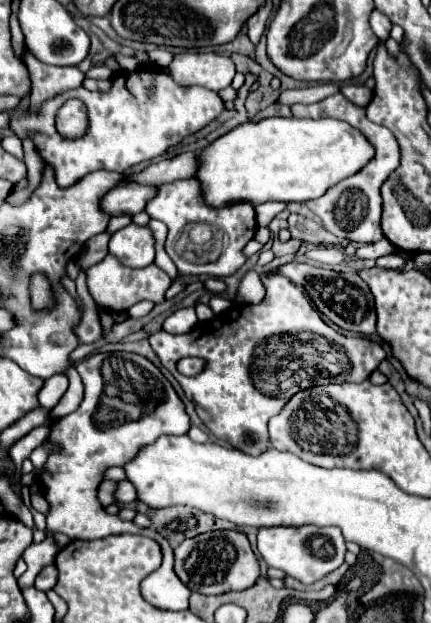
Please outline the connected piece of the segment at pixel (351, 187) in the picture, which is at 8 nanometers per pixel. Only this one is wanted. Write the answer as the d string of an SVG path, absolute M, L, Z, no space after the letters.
M336 93L332 97L326 97L324 101L312 103L312 105L292 105L292 117L296 117L296 119L324 119L324 117L340 119L340 121L350 123L354 129L358 129L372 143L376 153L358 173L342 179L340 183L330 187L322 197L306 201L306 207L310 211L314 211L324 221L324 227L340 239L350 239L350 241L356 241L356 243L380 241L384 237L382 225L380 225L380 221L382 221L380 187L400 163L400 149L398 149L394 135L386 127L368 121L364 109L350 103L342 93Z

